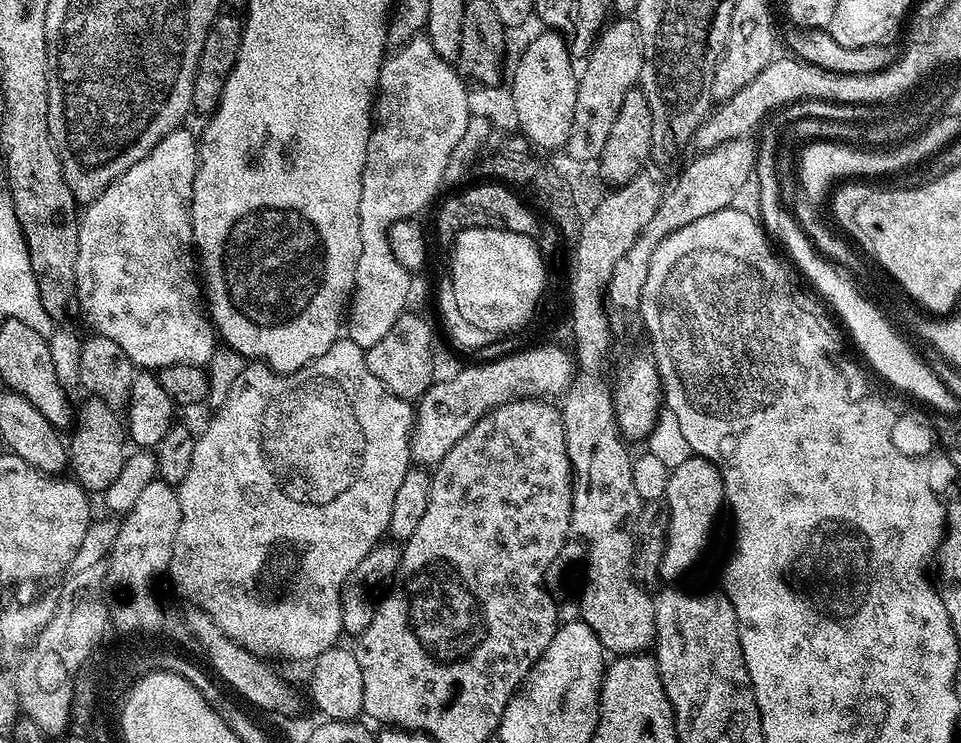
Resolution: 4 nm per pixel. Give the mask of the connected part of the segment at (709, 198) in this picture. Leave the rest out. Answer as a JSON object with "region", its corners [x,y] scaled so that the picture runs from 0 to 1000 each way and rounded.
{"region":[[[758,188],[751,197],[729,203],[708,231],[703,244],[698,244],[690,266],[685,272],[685,283],[672,299],[668,315],[643,347],[643,358],[639,358],[639,369],[633,381],[631,404],[641,415],[665,416],[668,401],[668,385],[672,385],[672,369],[676,363],[676,347],[686,328],[697,315],[710,310],[718,299],[726,299],[726,293],[735,293],[735,288],[747,288],[747,283],[761,280],[767,273],[766,262],[784,241],[787,229],[787,201],[785,194],[774,199],[774,194],[761,194]]]}

